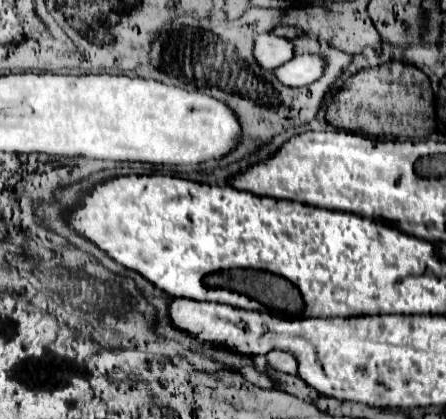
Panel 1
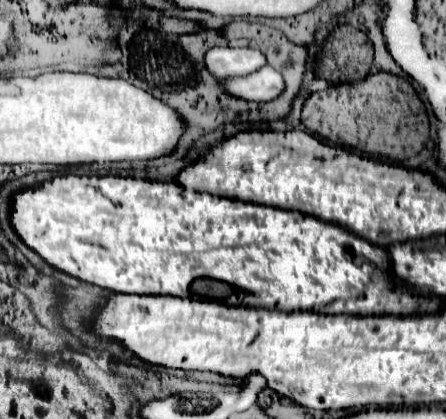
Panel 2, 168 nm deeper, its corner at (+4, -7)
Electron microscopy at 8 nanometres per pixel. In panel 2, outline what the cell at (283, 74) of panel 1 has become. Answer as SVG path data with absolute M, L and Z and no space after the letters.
M265 65L245 77L225 77L219 81L227 95L245 101L269 101L283 91L283 77L273 67Z

